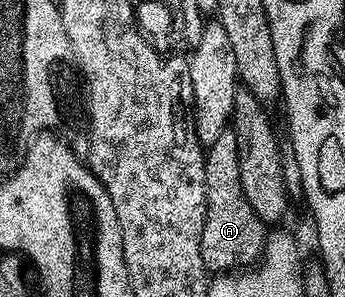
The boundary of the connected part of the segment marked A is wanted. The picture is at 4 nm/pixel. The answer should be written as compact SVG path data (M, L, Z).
M225 131L222 135L218 135L218 139L214 139L214 143L206 151L204 170L206 171L206 215L202 227L204 268L209 274L223 275L255 266L264 253L266 226L262 219L258 219L258 215L254 215L254 207L250 207L246 191L242 191L242 171L238 171L238 143L235 132Z

